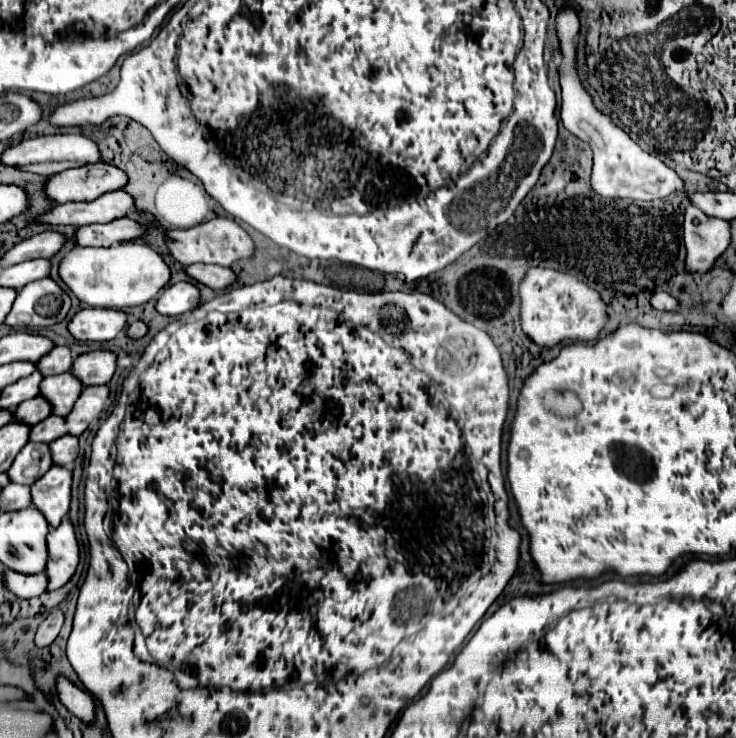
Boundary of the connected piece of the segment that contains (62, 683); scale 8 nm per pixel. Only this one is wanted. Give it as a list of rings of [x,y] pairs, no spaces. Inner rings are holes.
[[[59,675],[57,677],[57,695],[59,701],[79,719],[83,721],[91,721],[93,719],[93,699],[87,691],[75,687],[73,681],[69,681],[67,677]]]

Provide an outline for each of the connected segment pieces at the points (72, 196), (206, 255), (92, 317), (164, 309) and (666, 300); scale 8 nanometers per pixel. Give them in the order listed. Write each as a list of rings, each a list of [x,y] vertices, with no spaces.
[[[99,161],[47,177],[43,191],[53,203],[91,201],[107,191],[121,189],[125,183],[127,175],[121,169]]]
[[[217,217],[189,229],[163,229],[171,257],[183,265],[191,263],[217,263],[229,267],[233,261],[253,255],[251,237],[229,217]]]
[[[81,309],[67,325],[77,341],[111,341],[127,325],[127,315],[115,309]]]
[[[175,283],[161,291],[161,297],[157,299],[155,309],[161,315],[179,317],[195,309],[197,301],[199,301],[199,291],[191,283]]]
[[[655,293],[651,297],[651,307],[659,311],[673,311],[677,307],[677,299],[671,297],[669,293]]]

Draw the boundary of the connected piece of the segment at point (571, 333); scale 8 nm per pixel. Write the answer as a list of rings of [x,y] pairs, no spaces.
[[[531,267],[525,271],[525,277],[519,285],[519,317],[523,333],[533,339],[541,349],[553,349],[559,343],[593,343],[599,339],[601,329],[605,327],[607,303],[601,301],[601,295],[595,289],[589,289],[587,283],[577,281],[571,273],[561,273],[545,267]]]

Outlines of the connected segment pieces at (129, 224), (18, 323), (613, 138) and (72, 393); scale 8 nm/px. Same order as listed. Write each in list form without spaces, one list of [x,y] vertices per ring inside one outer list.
[[[115,219],[109,223],[97,223],[97,225],[85,225],[75,231],[75,245],[87,247],[111,247],[123,241],[131,241],[141,237],[145,231],[145,225],[133,221],[133,219]]]
[[[45,277],[25,285],[13,303],[5,323],[15,329],[53,327],[63,321],[71,307],[71,297],[53,279]]]
[[[565,9],[557,15],[557,37],[561,43],[563,63],[559,67],[561,71],[561,89],[563,89],[563,103],[559,109],[559,117],[565,127],[571,127],[571,133],[579,139],[589,143],[593,150],[593,173],[591,173],[591,187],[597,194],[613,201],[625,201],[627,203],[650,203],[665,198],[673,191],[679,191],[683,187],[683,181],[677,177],[673,169],[669,169],[661,159],[651,157],[647,151],[643,151],[633,139],[621,131],[607,115],[595,109],[589,93],[581,87],[581,81],[575,73],[575,35],[579,33],[579,19],[573,9]]]
[[[71,371],[45,377],[41,381],[41,397],[49,397],[49,405],[53,405],[53,415],[65,417],[75,405],[83,385],[71,375]]]

